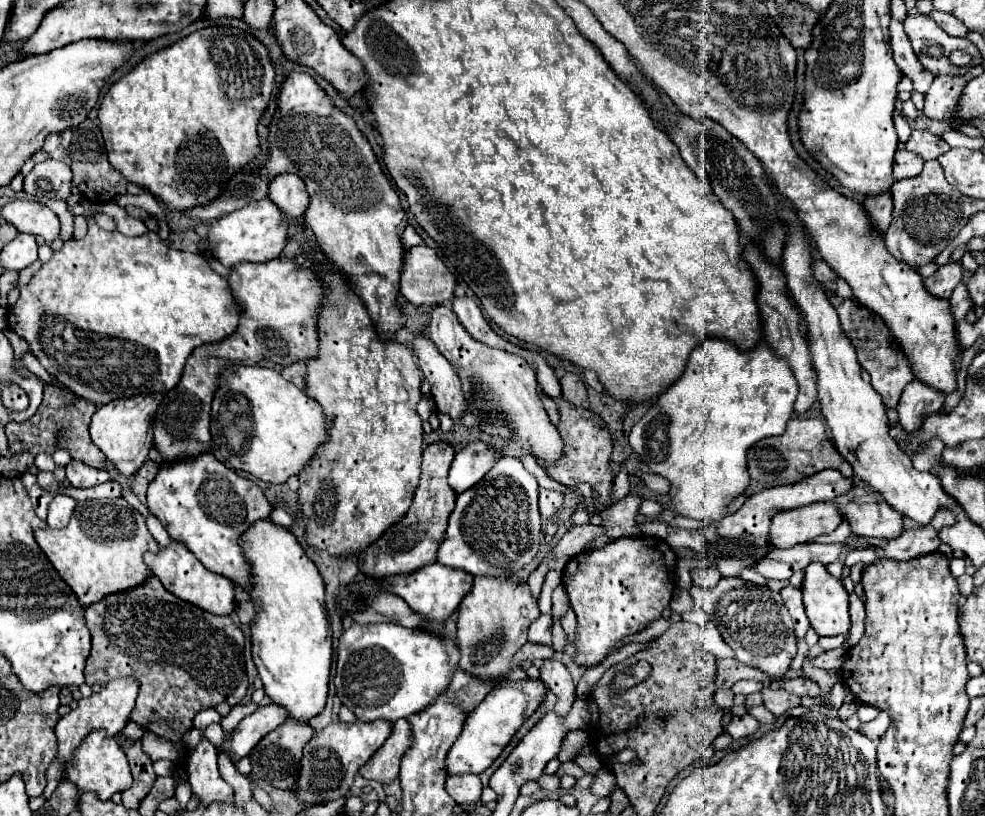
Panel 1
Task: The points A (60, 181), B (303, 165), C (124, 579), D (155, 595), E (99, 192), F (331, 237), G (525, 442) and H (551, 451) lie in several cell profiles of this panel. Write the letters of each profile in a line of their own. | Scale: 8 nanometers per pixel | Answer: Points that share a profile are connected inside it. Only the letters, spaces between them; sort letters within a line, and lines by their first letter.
A
B F
C
D
E
G H

